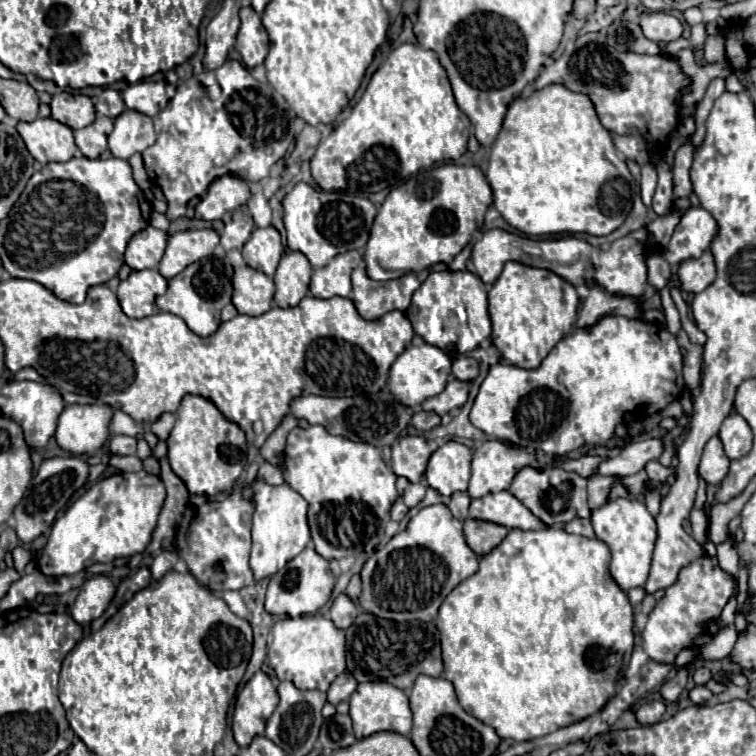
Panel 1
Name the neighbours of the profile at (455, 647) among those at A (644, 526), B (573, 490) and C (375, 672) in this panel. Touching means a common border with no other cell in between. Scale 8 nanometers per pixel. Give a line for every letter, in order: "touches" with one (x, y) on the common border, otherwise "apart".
A: touches (609, 564)
B: touches (554, 526)
C: touches (440, 647)

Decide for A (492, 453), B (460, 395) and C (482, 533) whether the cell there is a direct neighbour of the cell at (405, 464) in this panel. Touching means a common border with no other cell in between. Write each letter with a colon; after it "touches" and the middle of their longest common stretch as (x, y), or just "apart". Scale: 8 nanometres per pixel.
A: apart
B: apart
C: apart

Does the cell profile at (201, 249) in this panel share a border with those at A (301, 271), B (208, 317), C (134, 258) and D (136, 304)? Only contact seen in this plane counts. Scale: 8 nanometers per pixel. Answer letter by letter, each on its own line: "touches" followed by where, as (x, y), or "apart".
A: apart
B: touches (191, 263)
C: touches (163, 251)
D: touches (161, 274)

